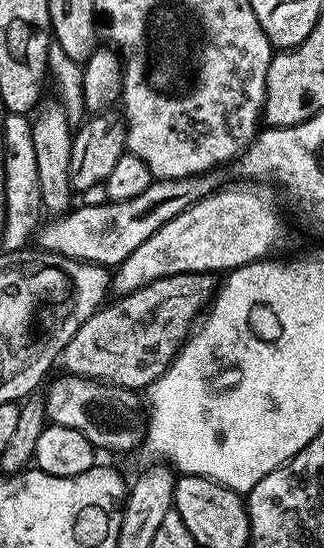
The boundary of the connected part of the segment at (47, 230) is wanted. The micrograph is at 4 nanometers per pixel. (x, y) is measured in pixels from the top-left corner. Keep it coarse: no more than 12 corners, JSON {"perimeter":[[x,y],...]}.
{"perimeter":[[219,175],[157,180],[129,200],[84,204],[38,232],[39,247],[118,266]]}

